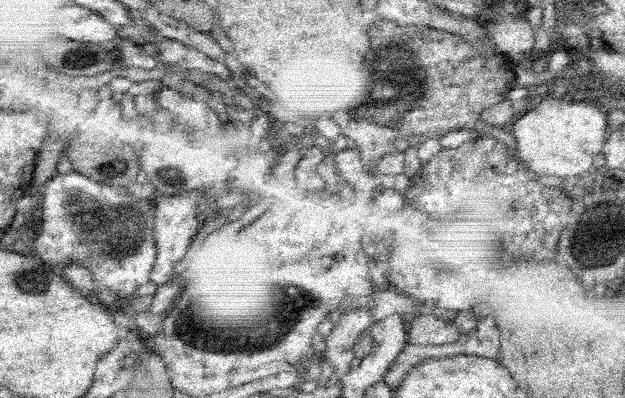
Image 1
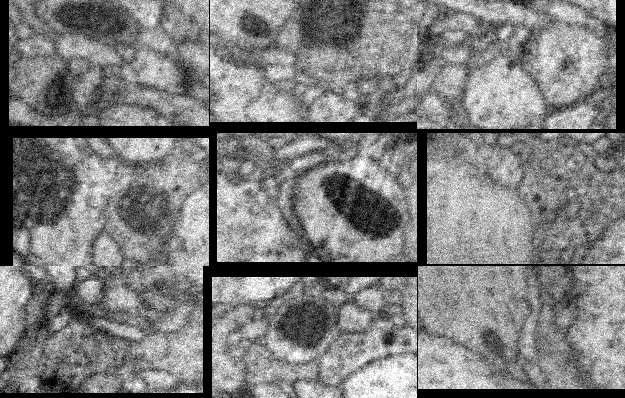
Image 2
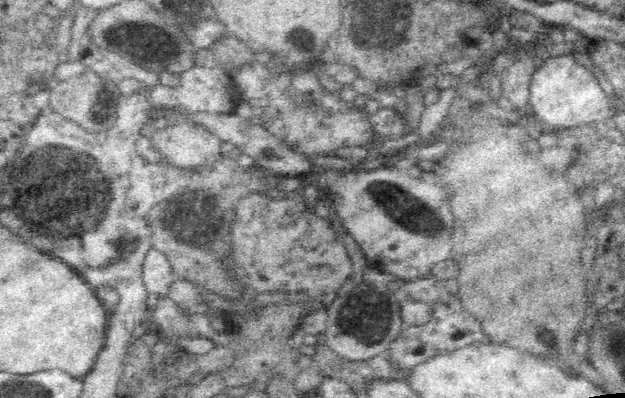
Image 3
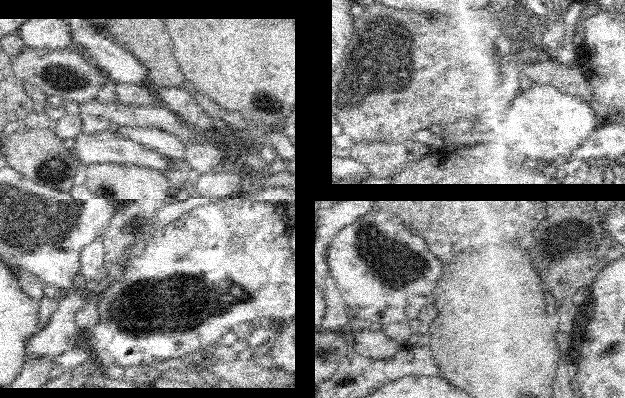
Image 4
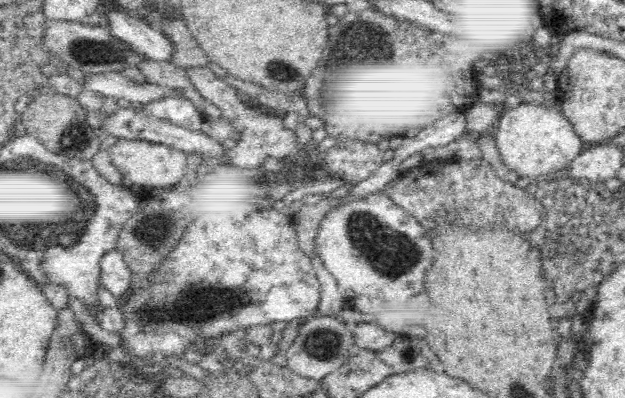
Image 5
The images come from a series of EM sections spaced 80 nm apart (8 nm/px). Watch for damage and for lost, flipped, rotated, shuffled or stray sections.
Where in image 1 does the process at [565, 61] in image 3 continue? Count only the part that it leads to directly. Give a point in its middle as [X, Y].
[561, 137]

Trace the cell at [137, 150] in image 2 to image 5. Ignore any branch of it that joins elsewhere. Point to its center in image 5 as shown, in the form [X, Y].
[145, 165]

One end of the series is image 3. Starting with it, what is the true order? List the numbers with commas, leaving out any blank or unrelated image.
3, 2, 5, 4, 1

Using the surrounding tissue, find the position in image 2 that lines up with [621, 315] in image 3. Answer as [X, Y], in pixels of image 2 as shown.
[560, 310]

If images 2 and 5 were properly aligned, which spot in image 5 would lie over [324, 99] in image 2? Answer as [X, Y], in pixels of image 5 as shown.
[350, 141]

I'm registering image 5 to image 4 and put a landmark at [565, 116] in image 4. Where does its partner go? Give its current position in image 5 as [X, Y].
[547, 139]

